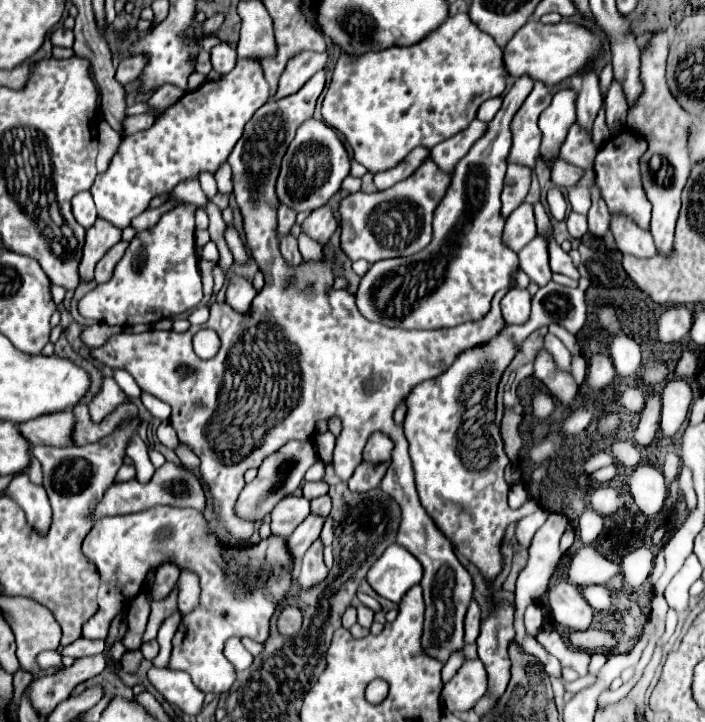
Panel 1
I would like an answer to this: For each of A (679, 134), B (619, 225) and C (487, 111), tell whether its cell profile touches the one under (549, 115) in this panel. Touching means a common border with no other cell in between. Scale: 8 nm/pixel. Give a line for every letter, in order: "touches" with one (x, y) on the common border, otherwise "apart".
A: apart
B: apart
C: apart

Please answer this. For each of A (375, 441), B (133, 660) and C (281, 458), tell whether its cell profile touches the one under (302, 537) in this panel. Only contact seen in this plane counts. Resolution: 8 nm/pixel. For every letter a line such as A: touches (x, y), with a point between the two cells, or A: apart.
A: apart
B: apart
C: apart

